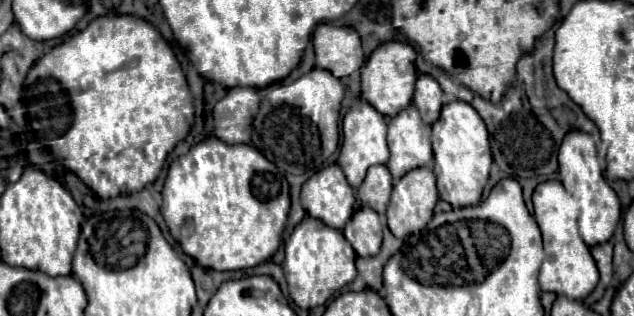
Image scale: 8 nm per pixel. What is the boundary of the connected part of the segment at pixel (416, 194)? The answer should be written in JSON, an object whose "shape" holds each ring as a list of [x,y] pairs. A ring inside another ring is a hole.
{"shape":[[[416,167],[412,171],[408,171],[404,177],[400,177],[398,183],[394,183],[390,205],[386,211],[388,227],[390,227],[392,235],[408,237],[412,233],[422,231],[426,227],[426,223],[432,219],[432,211],[434,211],[436,201],[438,201],[438,191],[436,191],[436,175],[432,169]]]}

